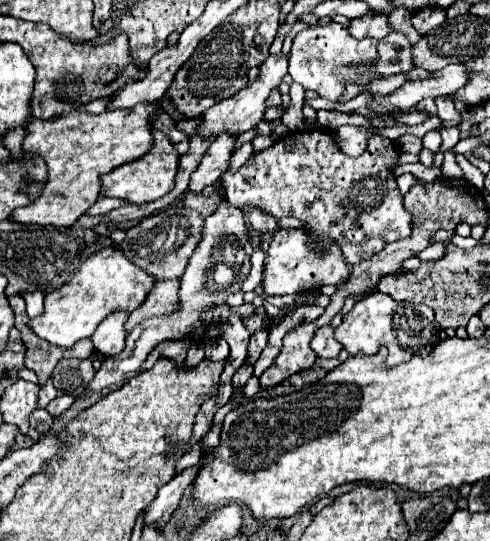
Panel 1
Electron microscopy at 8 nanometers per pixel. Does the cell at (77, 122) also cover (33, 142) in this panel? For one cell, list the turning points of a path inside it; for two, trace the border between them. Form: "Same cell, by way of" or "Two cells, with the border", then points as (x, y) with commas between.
Same cell, by way of (41, 134)

